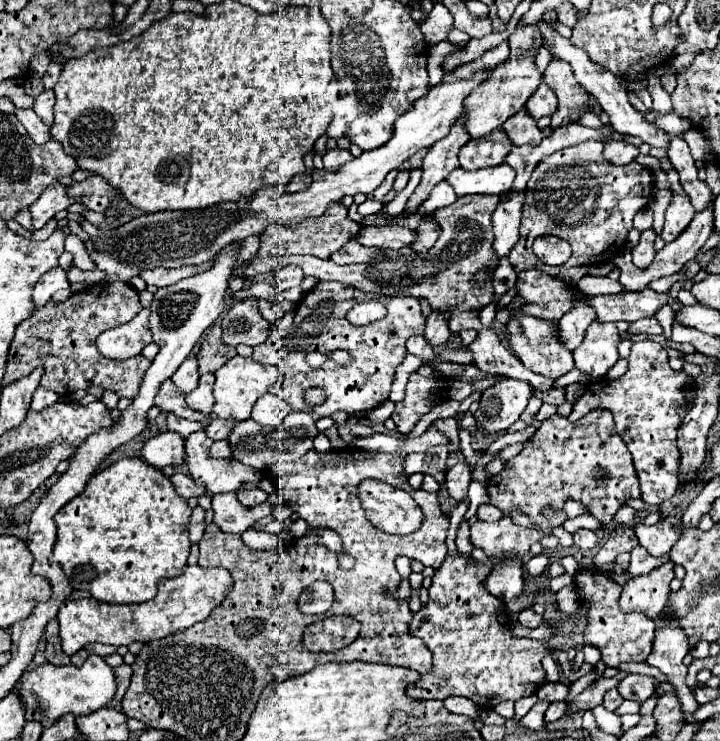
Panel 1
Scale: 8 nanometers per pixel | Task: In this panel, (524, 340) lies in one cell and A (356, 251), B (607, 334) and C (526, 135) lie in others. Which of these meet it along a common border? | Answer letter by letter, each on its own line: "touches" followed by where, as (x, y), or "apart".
A: apart
B: touches (573, 359)
C: apart

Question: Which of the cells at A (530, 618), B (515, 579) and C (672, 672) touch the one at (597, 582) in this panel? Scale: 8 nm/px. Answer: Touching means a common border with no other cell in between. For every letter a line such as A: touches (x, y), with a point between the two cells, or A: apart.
A: apart
B: apart
C: touches (653, 641)

